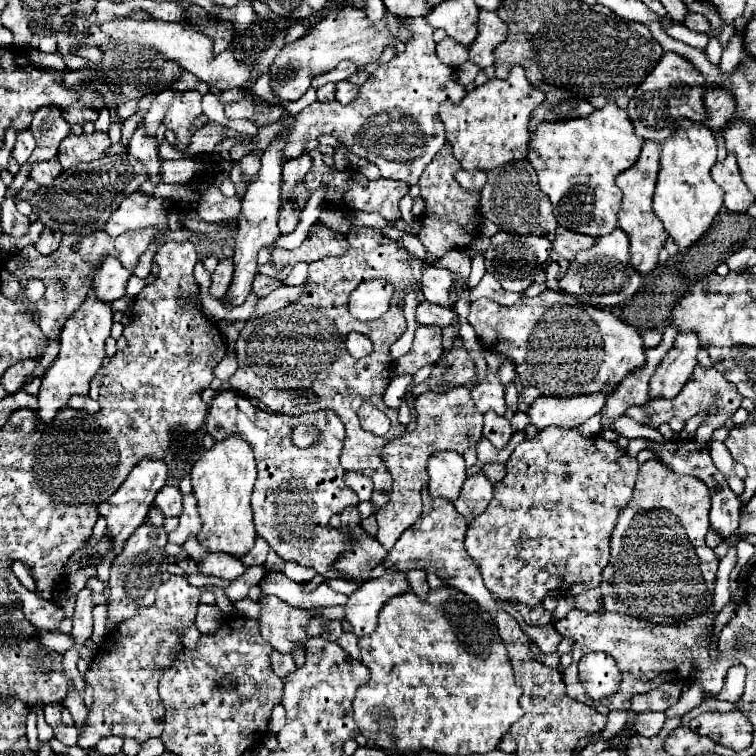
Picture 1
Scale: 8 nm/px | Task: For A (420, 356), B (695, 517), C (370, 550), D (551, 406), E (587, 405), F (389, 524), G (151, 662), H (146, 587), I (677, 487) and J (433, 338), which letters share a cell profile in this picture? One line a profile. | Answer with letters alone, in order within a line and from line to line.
A J
B I
C
D E
F
G
H

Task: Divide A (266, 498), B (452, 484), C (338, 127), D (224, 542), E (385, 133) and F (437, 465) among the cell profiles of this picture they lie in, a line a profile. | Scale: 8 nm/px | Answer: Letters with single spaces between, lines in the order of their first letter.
A
B F
C E
D

